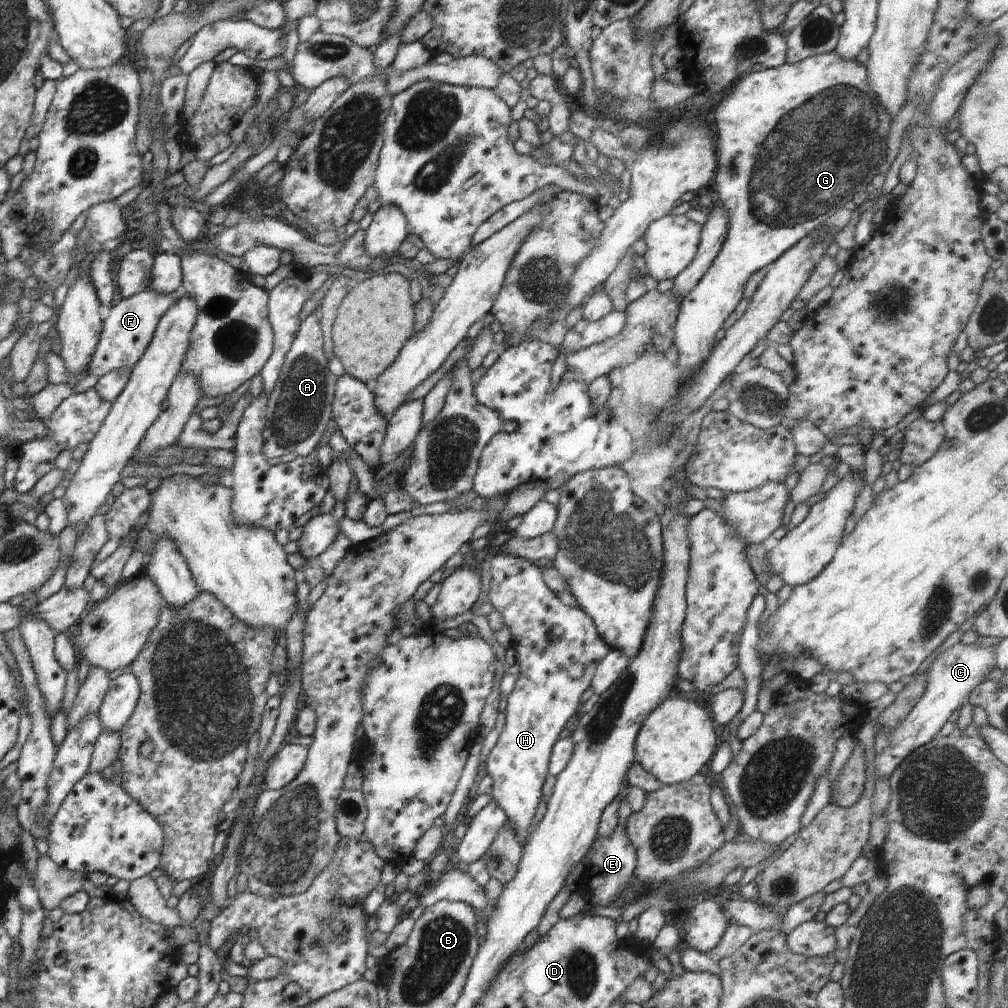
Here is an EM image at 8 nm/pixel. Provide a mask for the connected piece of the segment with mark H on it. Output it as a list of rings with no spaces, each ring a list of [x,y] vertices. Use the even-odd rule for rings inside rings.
[[[505,544],[498,547],[500,550],[497,547],[491,550],[490,581],[485,586],[484,599],[502,614],[510,628],[510,646],[516,651],[520,674],[507,698],[505,727],[485,762],[487,774],[494,780],[490,795],[515,822],[518,839],[524,840],[540,804],[542,784],[549,776],[554,743],[560,739],[568,718],[579,712],[580,696],[591,685],[599,662],[611,648],[584,610],[562,603],[545,585],[542,568],[502,553]],[[576,662],[584,665],[584,674],[572,679],[568,668]]]

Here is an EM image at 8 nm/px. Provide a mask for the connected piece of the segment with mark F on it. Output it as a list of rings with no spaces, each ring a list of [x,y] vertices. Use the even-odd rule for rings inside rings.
[[[148,288],[132,297],[124,297],[116,306],[111,306],[108,318],[103,321],[100,342],[94,348],[86,376],[92,375],[100,379],[112,370],[134,367],[146,352],[160,317],[182,295],[179,292],[165,295]]]

